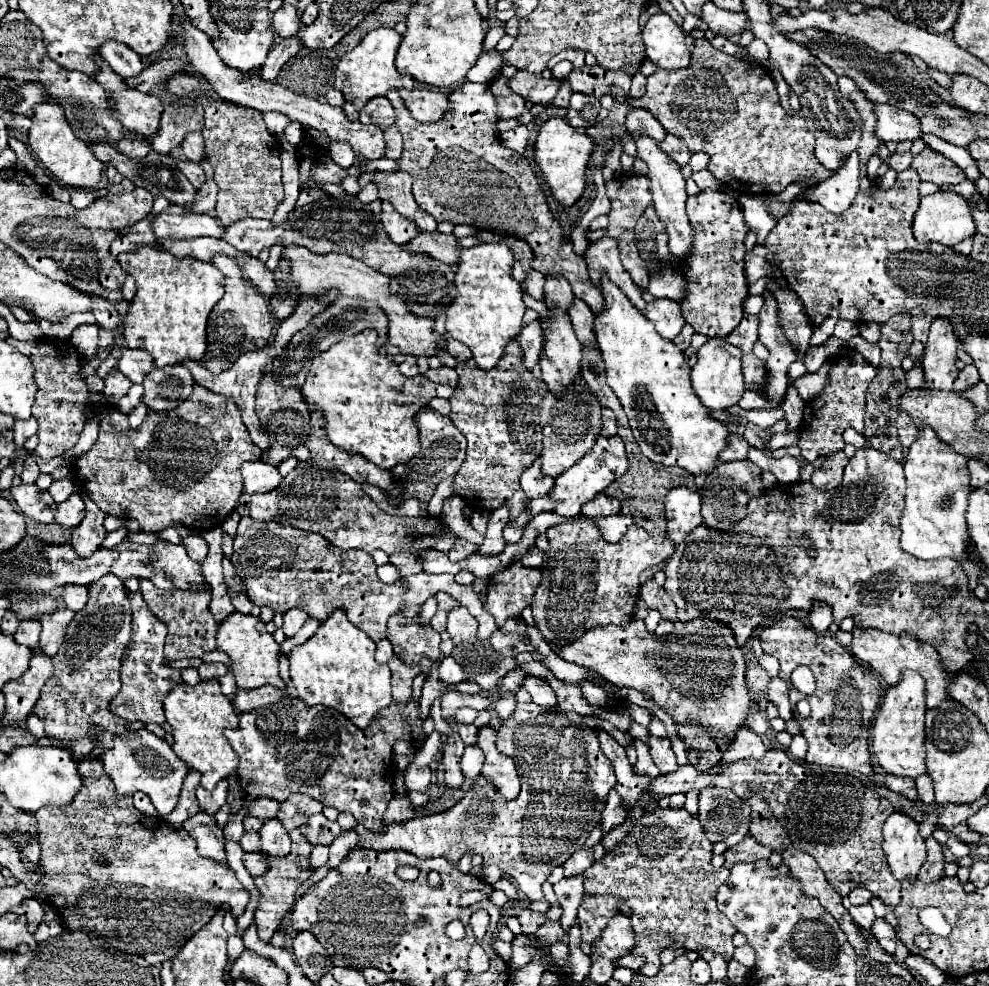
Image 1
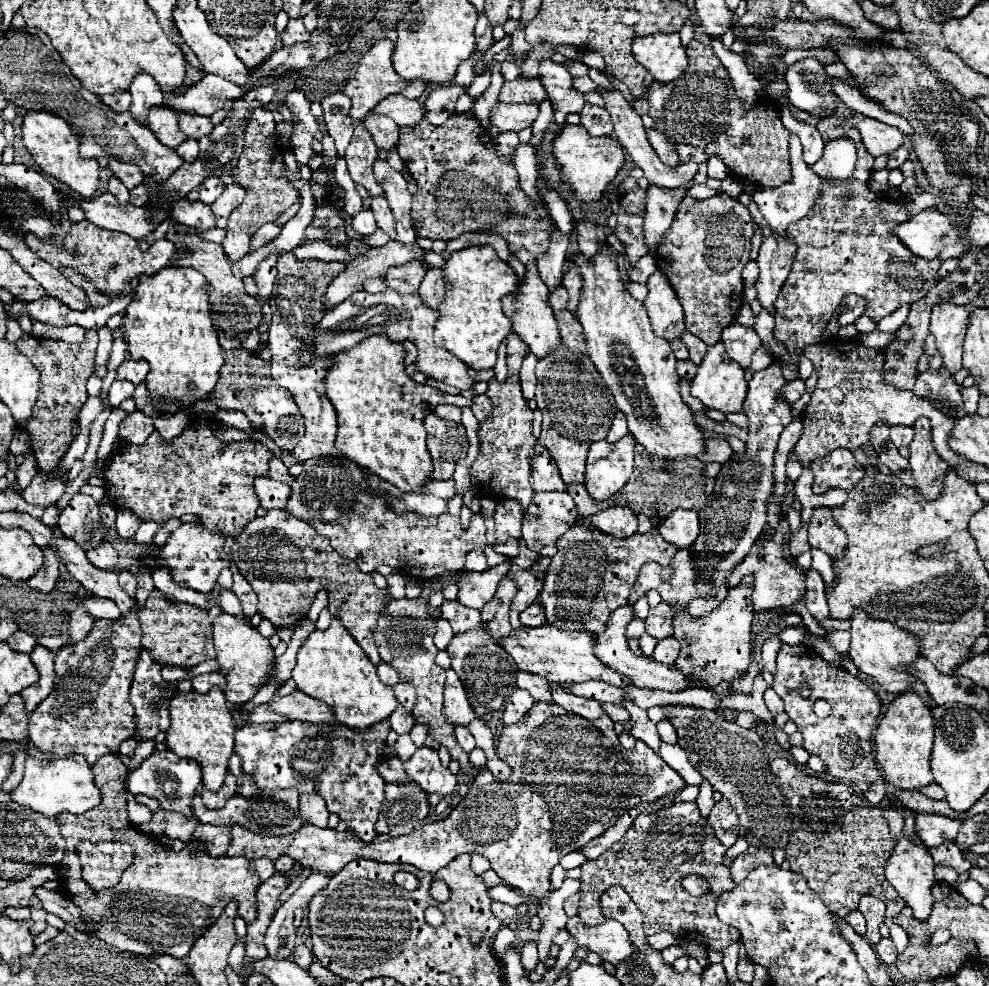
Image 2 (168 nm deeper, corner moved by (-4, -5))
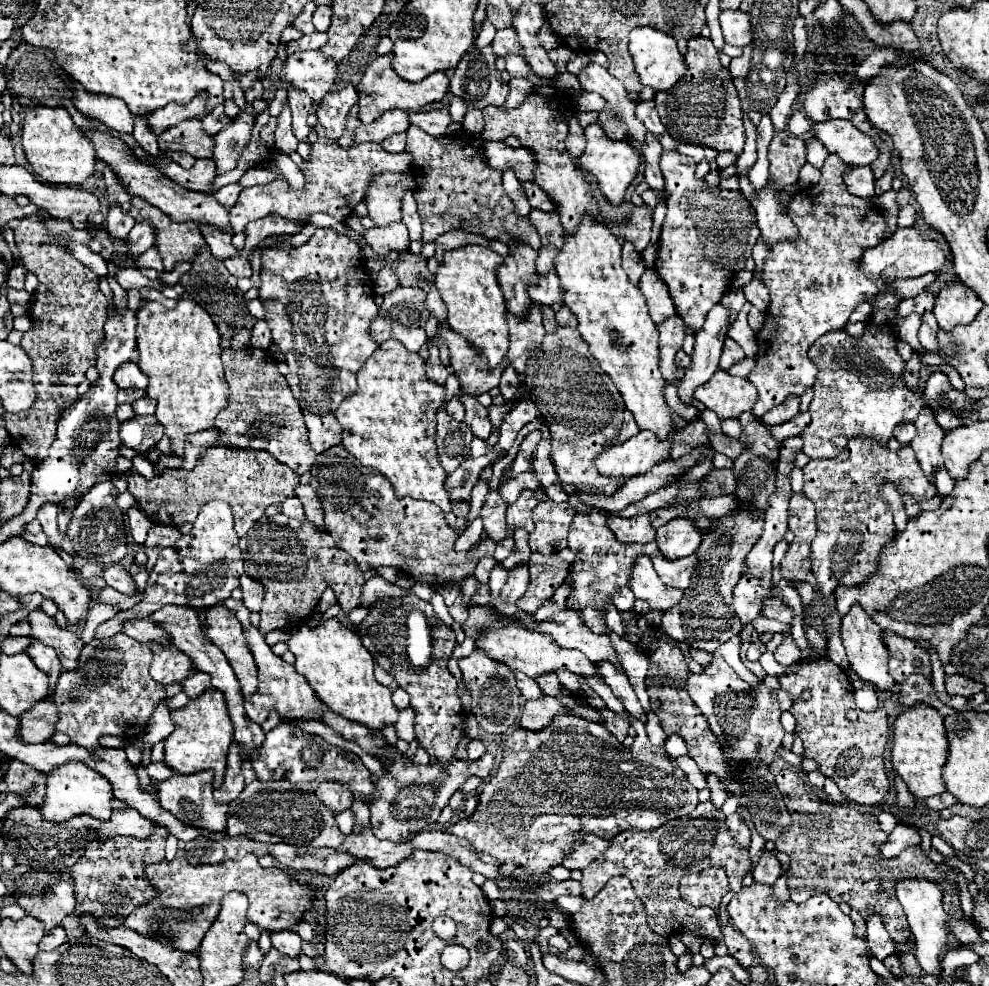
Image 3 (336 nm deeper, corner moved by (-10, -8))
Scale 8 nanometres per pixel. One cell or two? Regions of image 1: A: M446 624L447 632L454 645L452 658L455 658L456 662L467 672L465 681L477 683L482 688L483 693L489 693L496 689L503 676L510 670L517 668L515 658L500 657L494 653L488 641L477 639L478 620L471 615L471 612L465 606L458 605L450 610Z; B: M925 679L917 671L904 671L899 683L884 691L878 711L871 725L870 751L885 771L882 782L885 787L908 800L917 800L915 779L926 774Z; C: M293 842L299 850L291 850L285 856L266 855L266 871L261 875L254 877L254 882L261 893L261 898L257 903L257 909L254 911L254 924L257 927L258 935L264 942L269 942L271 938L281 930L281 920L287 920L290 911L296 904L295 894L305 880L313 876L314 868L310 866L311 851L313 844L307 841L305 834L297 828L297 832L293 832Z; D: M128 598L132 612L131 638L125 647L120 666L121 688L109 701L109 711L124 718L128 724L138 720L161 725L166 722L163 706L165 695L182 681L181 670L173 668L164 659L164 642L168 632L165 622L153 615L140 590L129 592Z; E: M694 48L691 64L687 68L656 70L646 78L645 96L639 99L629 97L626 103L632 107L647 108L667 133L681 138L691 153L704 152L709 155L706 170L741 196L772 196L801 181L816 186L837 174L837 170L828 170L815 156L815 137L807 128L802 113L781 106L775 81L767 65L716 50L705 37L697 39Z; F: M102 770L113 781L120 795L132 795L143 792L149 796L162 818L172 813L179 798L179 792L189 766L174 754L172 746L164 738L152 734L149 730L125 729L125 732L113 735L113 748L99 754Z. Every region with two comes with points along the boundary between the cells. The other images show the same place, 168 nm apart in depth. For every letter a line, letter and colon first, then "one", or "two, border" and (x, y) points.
A: one
B: two, border (885, 773), (906, 775), (914, 779)
C: one
D: one
E: one
F: one

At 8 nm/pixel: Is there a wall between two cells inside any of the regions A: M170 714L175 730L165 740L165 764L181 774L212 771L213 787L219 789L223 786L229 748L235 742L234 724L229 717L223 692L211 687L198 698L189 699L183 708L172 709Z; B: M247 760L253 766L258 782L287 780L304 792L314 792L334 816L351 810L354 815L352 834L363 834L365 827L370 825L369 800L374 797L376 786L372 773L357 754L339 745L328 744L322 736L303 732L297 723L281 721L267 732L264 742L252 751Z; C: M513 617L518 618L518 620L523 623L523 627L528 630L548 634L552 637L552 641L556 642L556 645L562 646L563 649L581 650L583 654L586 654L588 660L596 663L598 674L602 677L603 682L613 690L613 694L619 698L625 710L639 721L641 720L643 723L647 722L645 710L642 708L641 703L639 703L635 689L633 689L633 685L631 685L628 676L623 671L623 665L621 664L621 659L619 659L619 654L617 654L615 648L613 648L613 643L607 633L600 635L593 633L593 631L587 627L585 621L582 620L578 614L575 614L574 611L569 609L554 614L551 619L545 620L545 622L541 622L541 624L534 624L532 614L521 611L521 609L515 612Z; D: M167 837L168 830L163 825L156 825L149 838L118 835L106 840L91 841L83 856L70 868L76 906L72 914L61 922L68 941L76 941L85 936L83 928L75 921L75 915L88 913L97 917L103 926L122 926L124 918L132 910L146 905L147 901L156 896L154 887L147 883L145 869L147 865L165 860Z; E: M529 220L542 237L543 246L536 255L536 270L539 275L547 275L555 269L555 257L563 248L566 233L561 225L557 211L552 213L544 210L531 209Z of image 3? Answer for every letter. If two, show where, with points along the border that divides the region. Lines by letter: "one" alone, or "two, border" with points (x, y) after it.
A: one
B: two, border (313, 791), (324, 781), (336, 781), (351, 793), (348, 809)
C: two, border (596, 663), (605, 659), (612, 662), (622, 671)
D: one
E: one

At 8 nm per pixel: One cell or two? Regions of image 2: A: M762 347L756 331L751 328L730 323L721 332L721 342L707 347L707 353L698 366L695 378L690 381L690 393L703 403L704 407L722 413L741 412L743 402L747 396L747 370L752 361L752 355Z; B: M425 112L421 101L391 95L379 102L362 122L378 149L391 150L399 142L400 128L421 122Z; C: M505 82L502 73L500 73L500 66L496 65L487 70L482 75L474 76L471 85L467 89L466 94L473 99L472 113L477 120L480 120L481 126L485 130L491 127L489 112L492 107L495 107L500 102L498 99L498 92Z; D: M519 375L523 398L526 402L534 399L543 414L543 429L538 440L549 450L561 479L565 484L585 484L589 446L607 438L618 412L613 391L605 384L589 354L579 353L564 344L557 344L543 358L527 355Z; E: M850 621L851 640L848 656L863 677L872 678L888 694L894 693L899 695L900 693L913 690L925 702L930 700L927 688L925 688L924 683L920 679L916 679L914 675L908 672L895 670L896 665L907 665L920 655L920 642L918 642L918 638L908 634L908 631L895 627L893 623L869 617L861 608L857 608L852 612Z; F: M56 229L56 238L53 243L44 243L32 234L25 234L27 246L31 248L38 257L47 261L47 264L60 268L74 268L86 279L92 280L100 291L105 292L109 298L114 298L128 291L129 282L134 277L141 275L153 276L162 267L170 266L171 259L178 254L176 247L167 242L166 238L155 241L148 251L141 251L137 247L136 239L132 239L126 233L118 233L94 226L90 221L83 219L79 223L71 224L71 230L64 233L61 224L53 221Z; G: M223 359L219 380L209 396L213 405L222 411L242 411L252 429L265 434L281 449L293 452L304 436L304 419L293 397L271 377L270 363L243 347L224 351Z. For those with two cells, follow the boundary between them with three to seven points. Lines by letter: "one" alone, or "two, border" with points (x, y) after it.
A: two, border (721, 341), (725, 352), (746, 371)
B: two, border (370, 114), (384, 114), (399, 128)
C: two, border (491, 69), (490, 82), (476, 99), (476, 102)
D: two, border (538, 358), (534, 366), (534, 376), (536, 378), (534, 398)
E: one
F: one
G: one

